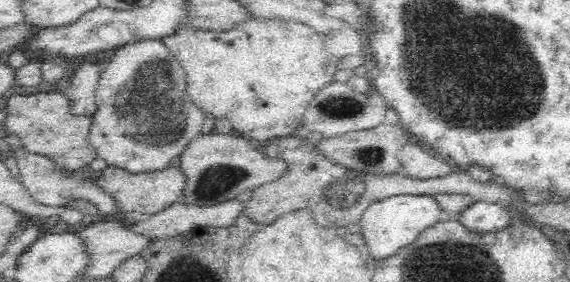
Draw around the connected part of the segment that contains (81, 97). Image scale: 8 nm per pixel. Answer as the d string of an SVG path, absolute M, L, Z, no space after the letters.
M81 64L70 74L70 86L67 90L71 99L71 113L75 115L94 116L96 112L96 91L101 76L97 64Z

